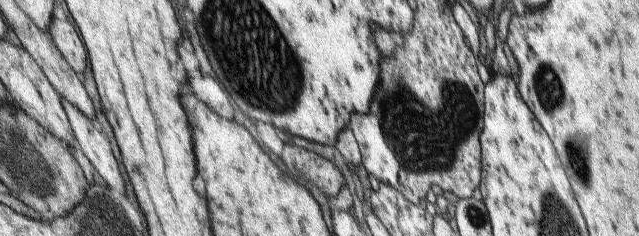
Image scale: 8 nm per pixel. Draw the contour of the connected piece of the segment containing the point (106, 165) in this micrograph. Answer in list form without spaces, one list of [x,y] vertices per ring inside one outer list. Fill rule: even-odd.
[[[65,101],[65,108],[69,119],[71,120],[76,138],[80,143],[80,149],[90,160],[94,169],[101,177],[107,179],[107,183],[125,193],[125,181],[123,181],[123,173],[119,167],[119,161],[111,149],[111,141],[107,139],[107,135],[101,131],[96,121],[87,117],[81,109],[69,101]]]

